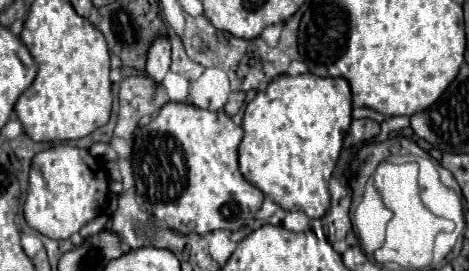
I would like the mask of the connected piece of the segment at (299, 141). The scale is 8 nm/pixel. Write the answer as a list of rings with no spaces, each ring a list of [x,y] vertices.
[[[298,74],[272,80],[266,90],[258,92],[244,110],[244,138],[238,146],[240,172],[244,178],[260,188],[286,212],[300,210],[308,218],[322,218],[330,210],[330,176],[338,162],[344,134],[352,122],[352,92],[344,78],[320,78],[314,74]]]

